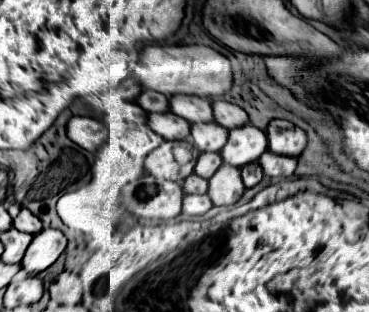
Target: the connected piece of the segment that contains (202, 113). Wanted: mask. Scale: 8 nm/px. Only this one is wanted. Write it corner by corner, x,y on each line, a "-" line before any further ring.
175,95
169,99
171,111
189,123
209,123
213,121
213,111
211,103
203,97
195,95

